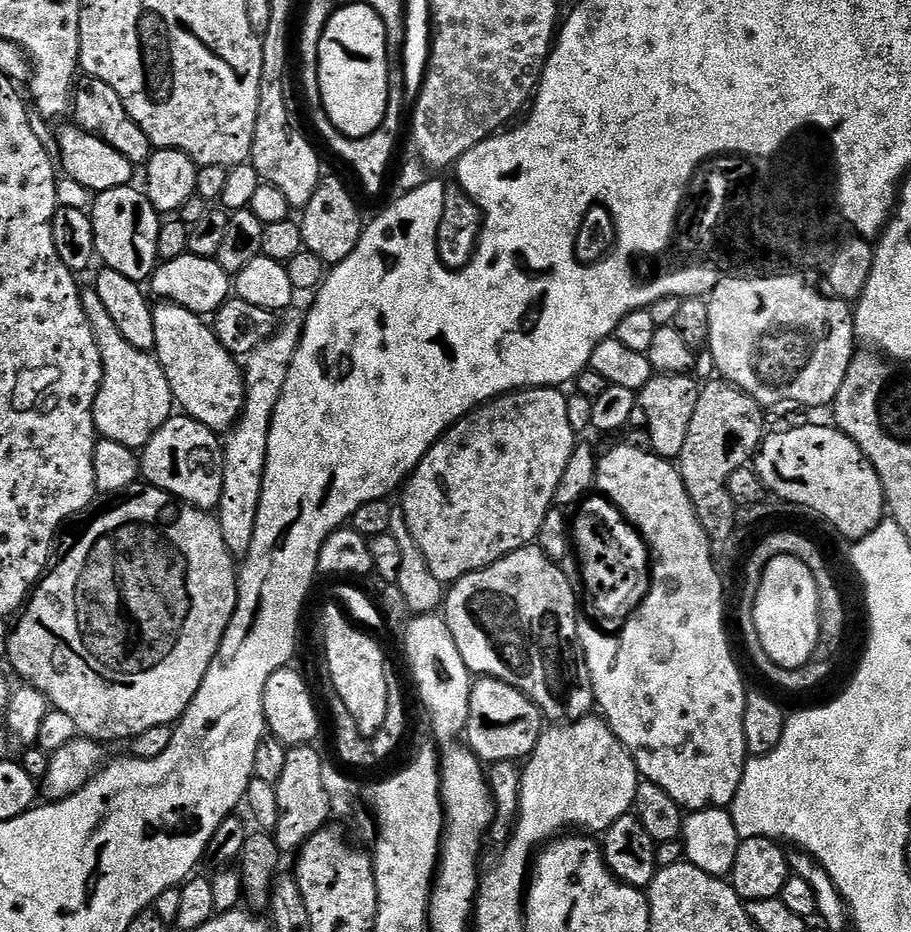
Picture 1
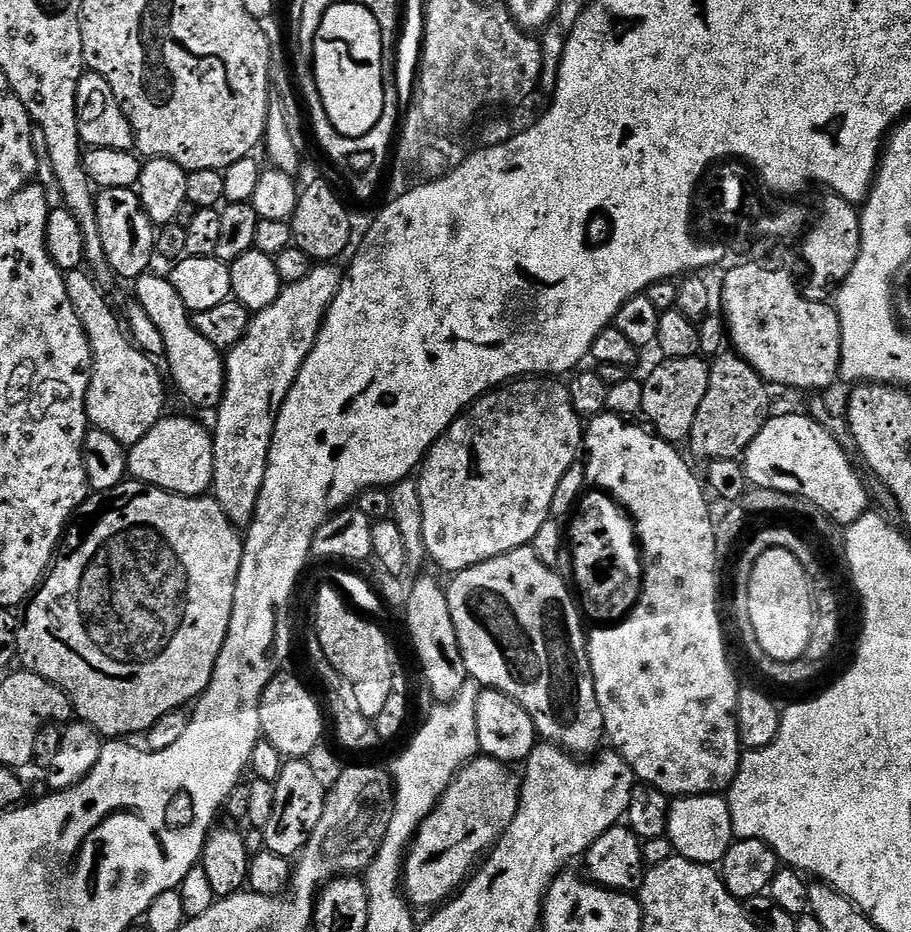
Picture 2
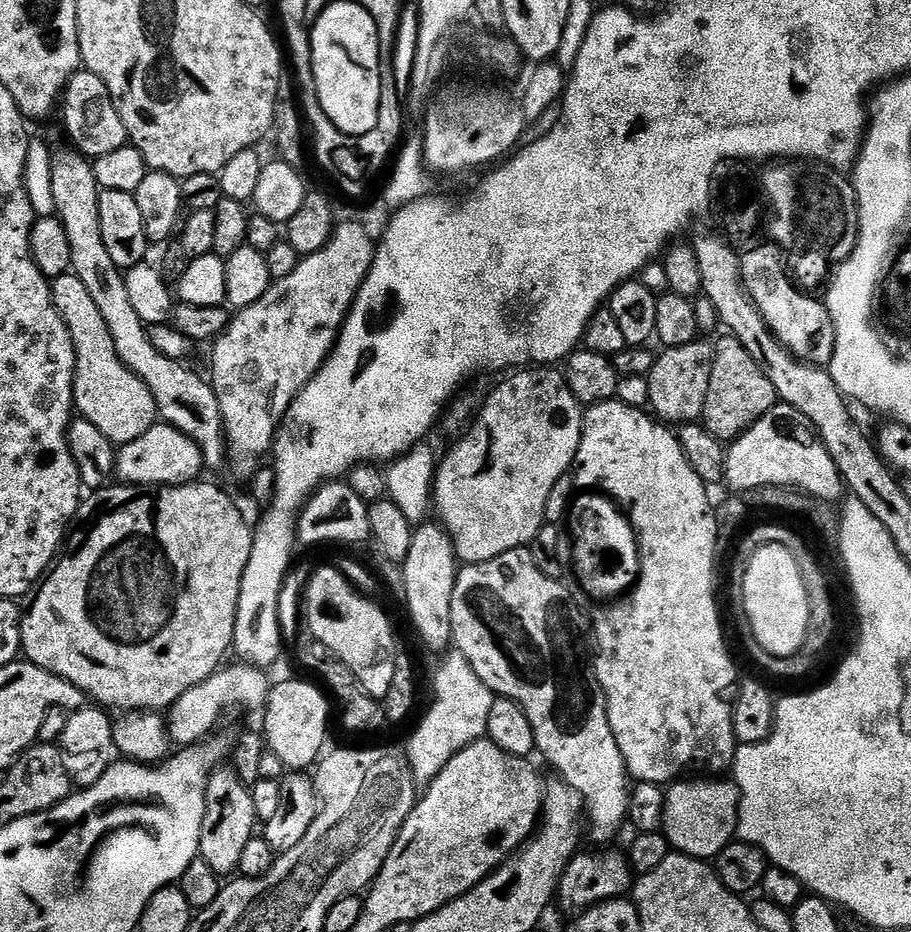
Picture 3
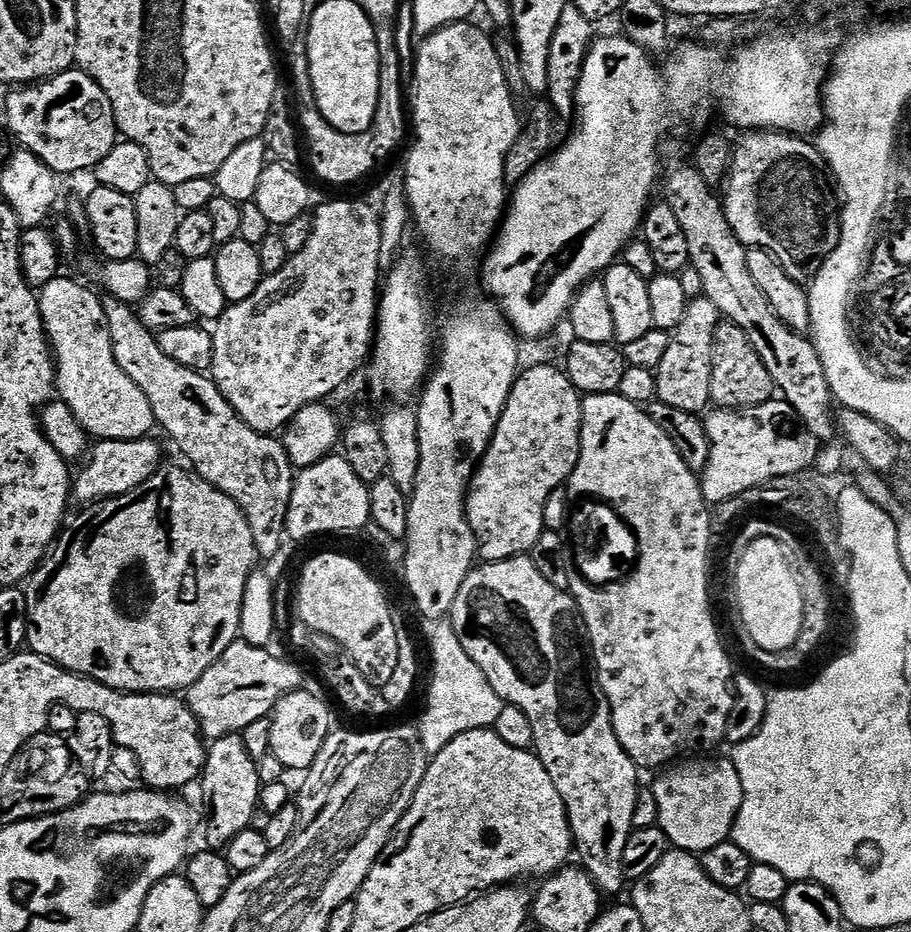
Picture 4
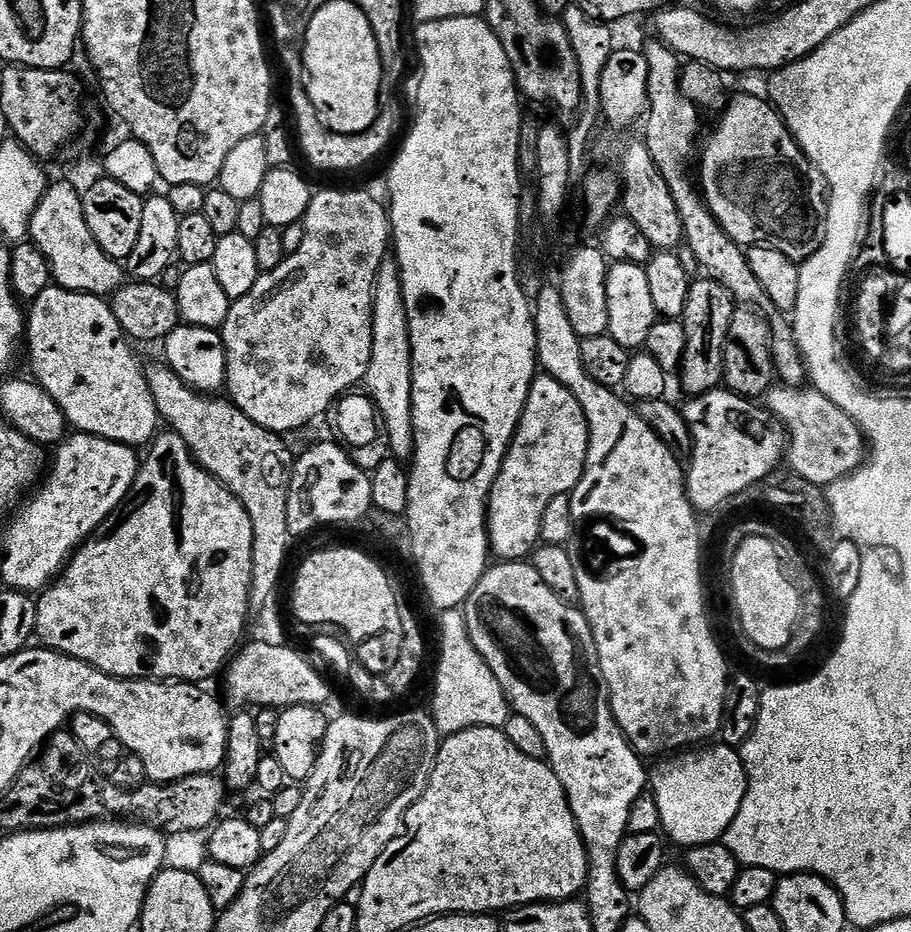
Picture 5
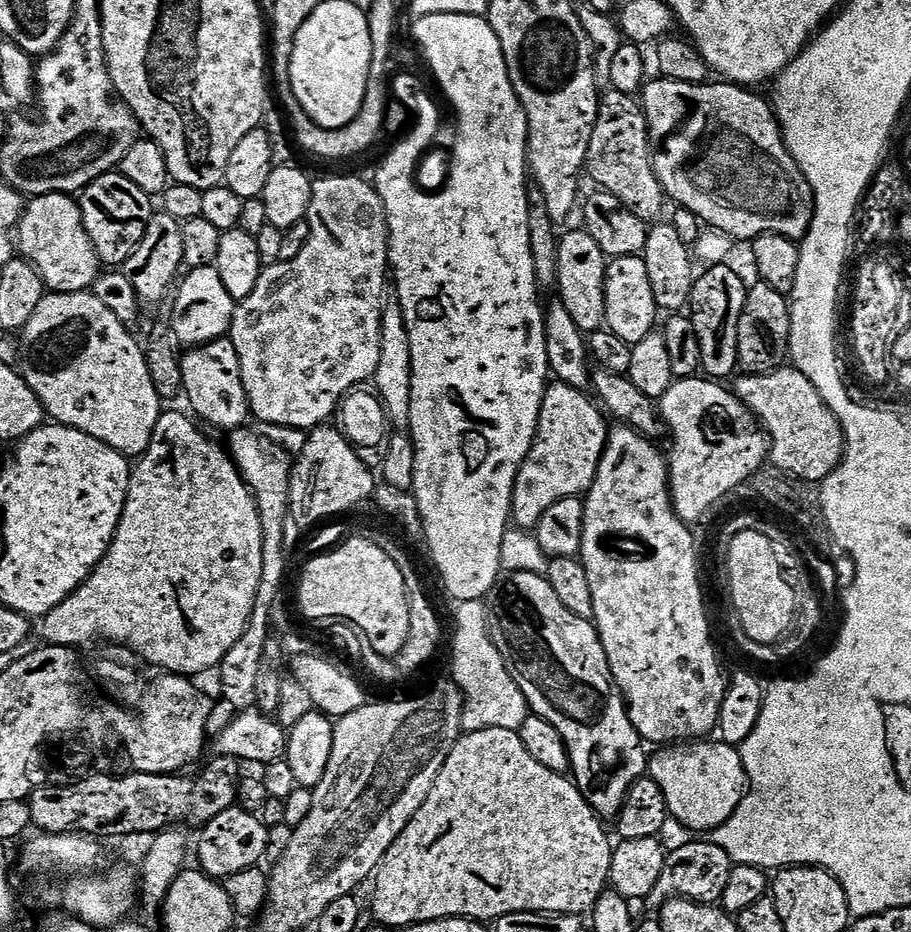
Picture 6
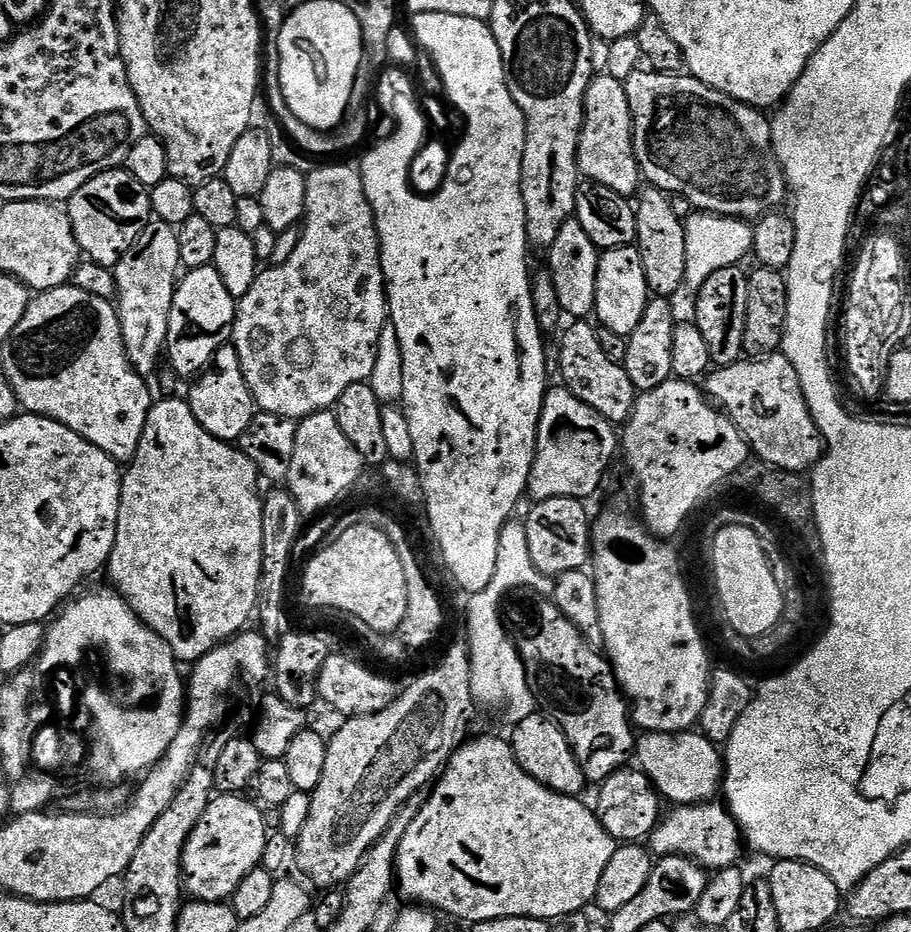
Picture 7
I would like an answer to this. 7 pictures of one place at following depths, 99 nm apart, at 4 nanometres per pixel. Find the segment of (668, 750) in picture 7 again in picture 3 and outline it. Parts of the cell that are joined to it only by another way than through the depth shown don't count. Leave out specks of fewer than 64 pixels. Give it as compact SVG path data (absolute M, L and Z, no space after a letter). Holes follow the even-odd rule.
M684 778L667 789L662 831L675 851L708 862L733 843L739 817L740 791L735 783L727 784L724 778Z

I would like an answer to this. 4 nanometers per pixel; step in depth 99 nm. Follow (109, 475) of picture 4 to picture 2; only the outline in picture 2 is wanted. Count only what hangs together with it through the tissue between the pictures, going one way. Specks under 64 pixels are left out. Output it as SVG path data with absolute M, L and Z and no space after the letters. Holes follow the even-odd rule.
M165 415L128 452L128 476L179 496L202 496L214 478L213 433L188 416Z

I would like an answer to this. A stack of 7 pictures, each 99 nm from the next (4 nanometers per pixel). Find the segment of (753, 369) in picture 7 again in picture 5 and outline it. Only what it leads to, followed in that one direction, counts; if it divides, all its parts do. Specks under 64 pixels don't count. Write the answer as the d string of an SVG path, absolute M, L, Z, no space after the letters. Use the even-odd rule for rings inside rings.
M773 386L766 395L766 407L788 434L786 464L806 482L827 486L857 472L866 459L864 432L826 394L811 386Z

